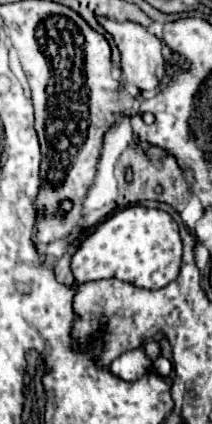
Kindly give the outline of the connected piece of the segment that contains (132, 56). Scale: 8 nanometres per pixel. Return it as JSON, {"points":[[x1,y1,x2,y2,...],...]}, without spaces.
{"points":[[100,18,100,24,112,34,112,38,118,44,118,50,122,54,122,74,124,74,124,82,142,90,142,92,150,92,156,90,158,84,164,78,164,56,162,56,162,42,160,38,156,38,154,34,150,34,142,24,138,22,116,22,116,20,108,20,108,18]]}

